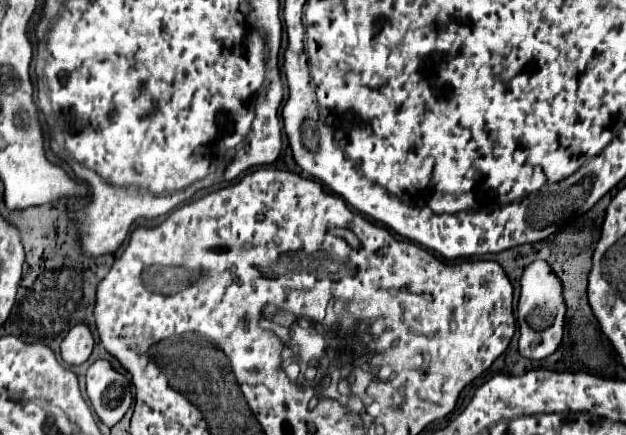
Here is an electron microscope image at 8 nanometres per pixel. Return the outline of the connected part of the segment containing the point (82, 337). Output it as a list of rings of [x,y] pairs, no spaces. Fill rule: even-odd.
[[[77,324],[69,330],[65,340],[61,342],[61,356],[67,364],[79,366],[87,362],[93,352],[93,336],[85,324]]]

